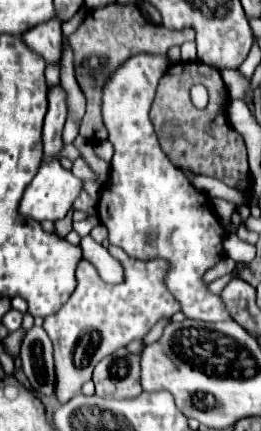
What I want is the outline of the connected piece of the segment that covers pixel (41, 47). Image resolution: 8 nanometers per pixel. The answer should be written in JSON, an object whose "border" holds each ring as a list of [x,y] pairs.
{"border":[[[51,19],[21,35],[23,43],[49,65],[57,65],[61,59],[61,21]]]}

